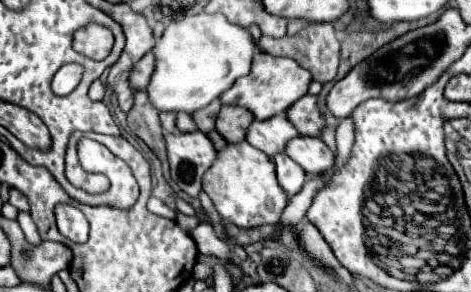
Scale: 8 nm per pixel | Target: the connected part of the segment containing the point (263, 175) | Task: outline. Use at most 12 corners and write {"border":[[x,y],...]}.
{"border":[[229,143],[205,193],[237,227],[277,223],[289,197],[273,161]]}

